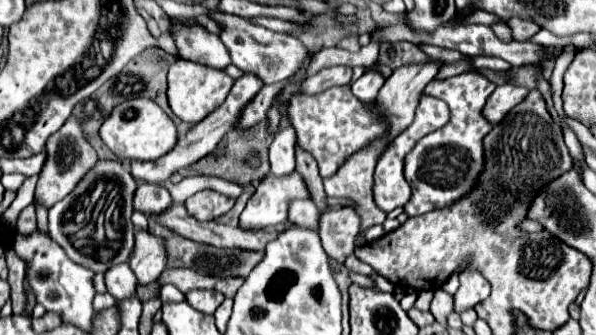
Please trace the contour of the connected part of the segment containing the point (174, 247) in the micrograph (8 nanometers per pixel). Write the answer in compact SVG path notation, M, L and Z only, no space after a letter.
M153 220L147 222L147 230L149 234L161 236L165 240L165 250L167 250L167 266L165 268L191 268L195 272L201 274L209 274L209 276L247 276L253 266L263 258L263 252L241 252L241 250L219 250L215 246L207 246L207 244L199 244L193 240L185 240L183 236L177 236L175 232L169 232L165 228L159 226L159 222L155 224Z

